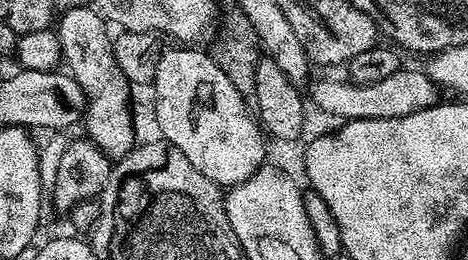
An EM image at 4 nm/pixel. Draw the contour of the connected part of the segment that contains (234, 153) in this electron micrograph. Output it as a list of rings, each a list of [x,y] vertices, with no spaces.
[[[176,45],[173,47],[176,47],[173,49],[173,51],[165,50],[163,54],[161,54],[160,60],[158,61],[158,69],[156,70],[156,77],[154,80],[154,88],[156,87],[156,123],[158,126],[160,126],[160,131],[161,131],[161,132],[159,131],[159,134],[163,136],[163,138],[167,140],[167,142],[174,144],[179,151],[181,151],[182,153],[186,153],[186,161],[190,161],[190,165],[194,165],[194,169],[198,169],[198,173],[206,173],[206,177],[210,177],[210,181],[214,181],[215,183],[217,183],[217,185],[221,189],[231,189],[233,187],[236,187],[238,186],[239,183],[241,183],[242,181],[246,181],[249,177],[251,177],[256,172],[257,169],[265,166],[266,163],[265,162],[265,146],[266,146],[265,132],[262,130],[259,122],[257,122],[257,120],[254,118],[253,112],[248,111],[246,107],[246,103],[242,101],[242,96],[240,93],[238,93],[238,90],[235,89],[233,82],[230,81],[229,77],[226,75],[226,73],[223,72],[222,68],[219,67],[216,59],[213,58],[211,54],[207,55],[206,52],[200,51],[204,49],[197,49],[195,46],[192,45]]]

